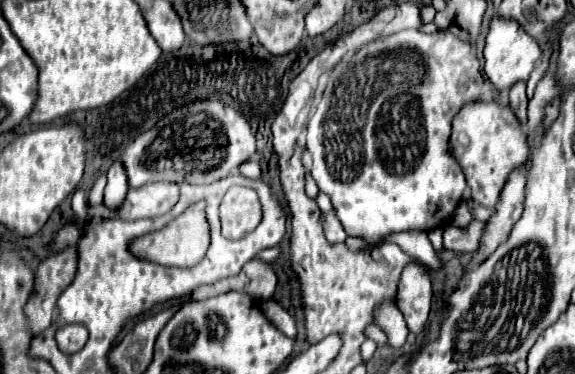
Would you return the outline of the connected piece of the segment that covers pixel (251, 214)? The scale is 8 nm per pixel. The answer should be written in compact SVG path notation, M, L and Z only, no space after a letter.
M230 187L220 205L222 235L240 239L260 223L260 201L248 187Z

